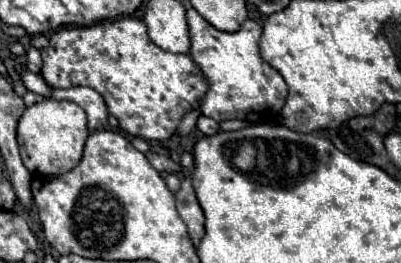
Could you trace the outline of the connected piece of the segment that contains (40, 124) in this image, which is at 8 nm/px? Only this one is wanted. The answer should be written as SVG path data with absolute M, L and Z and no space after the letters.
M43 99L41 103L27 107L17 125L17 143L23 165L37 175L61 175L71 171L81 161L87 135L87 115L71 101Z

